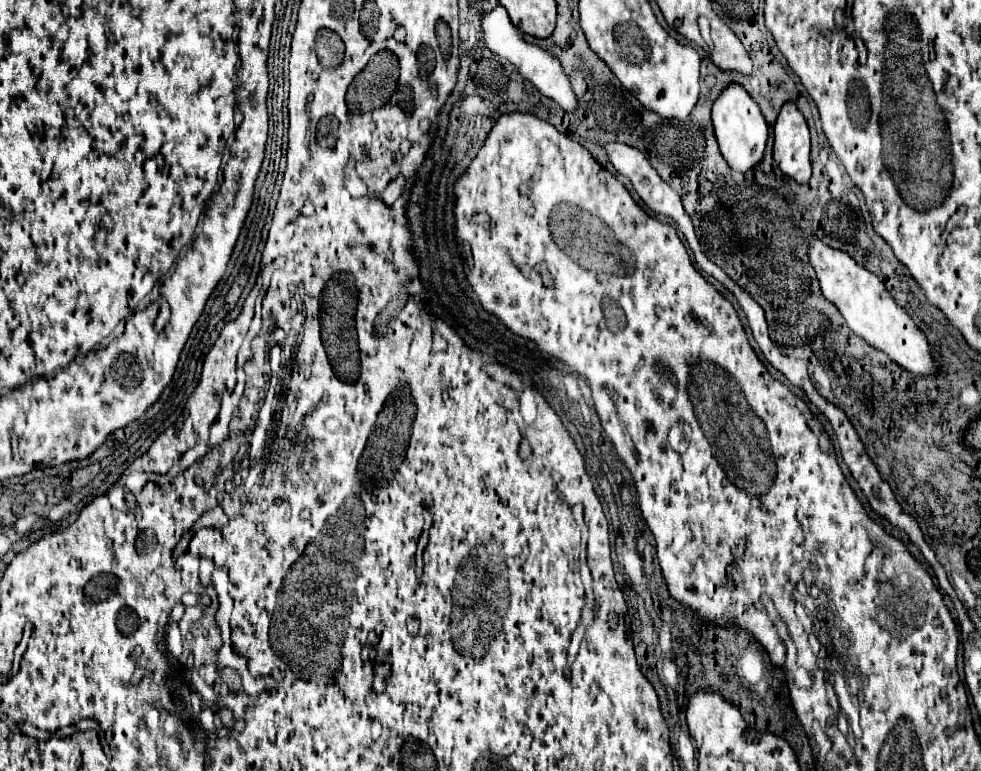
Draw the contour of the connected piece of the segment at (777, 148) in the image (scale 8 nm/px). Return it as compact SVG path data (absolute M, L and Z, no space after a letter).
M792 101L780 109L774 125L774 161L794 181L810 179L810 129Z

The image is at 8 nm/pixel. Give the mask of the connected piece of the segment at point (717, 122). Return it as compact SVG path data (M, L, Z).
M730 83L718 95L718 99L714 101L714 107L712 107L712 123L714 123L714 133L718 139L720 151L732 169L744 173L760 163L760 159L764 155L766 139L768 139L768 123L760 111L760 107L756 105L756 101L748 95L748 91L742 85Z

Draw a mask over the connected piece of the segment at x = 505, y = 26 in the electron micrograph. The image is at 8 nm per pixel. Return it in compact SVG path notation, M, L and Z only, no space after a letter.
M502 7L502 11L492 11L492 13L480 13L480 25L482 25L482 39L484 39L484 47L504 59L508 59L518 71L520 75L530 81L542 95L550 97L560 109L568 113L578 111L578 101L576 93L570 85L570 77L564 73L562 63L548 53L546 49L538 47L538 45L530 45L522 39L520 31L514 27L514 23L510 21L510 17L506 15L506 9Z

